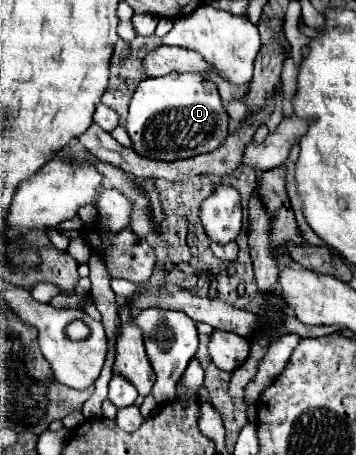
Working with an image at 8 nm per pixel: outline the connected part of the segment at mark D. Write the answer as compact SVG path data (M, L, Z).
M171 72L167 76L145 78L139 82L129 106L125 128L137 154L155 160L181 160L219 148L229 136L229 116L221 104L215 82L203 78L201 74Z

